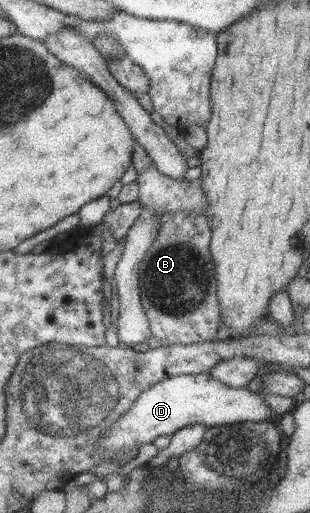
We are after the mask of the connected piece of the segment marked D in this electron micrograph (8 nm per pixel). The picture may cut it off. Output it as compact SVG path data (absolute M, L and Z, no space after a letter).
M209 373L183 374L165 379L154 384L149 390L142 392L134 402L134 405L112 427L102 434L98 440L98 447L114 450L139 448L142 444L152 443L158 436L172 435L176 430L192 424L202 424L206 427L213 425L231 424L236 422L263 422L273 414L267 402L263 399L263 392L255 393L248 387L235 388L211 378Z

